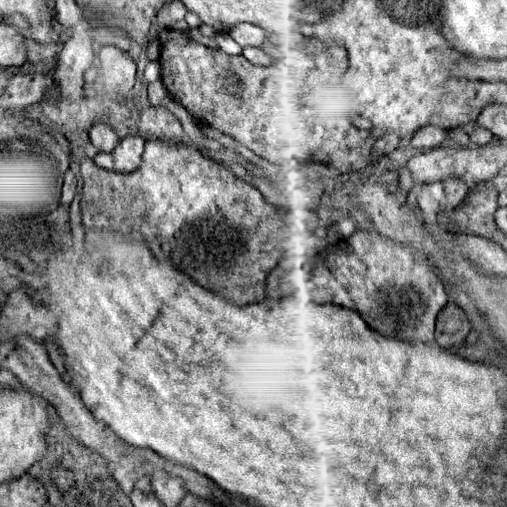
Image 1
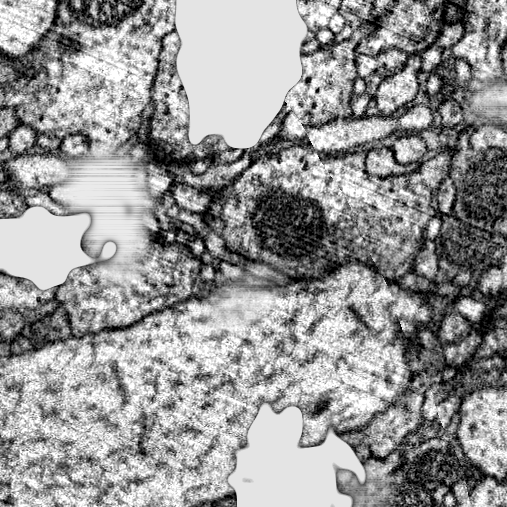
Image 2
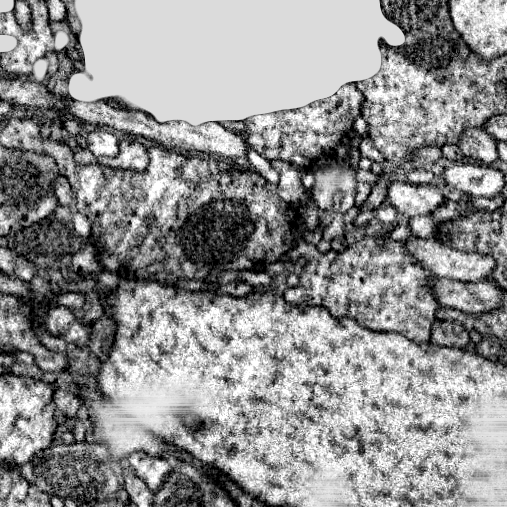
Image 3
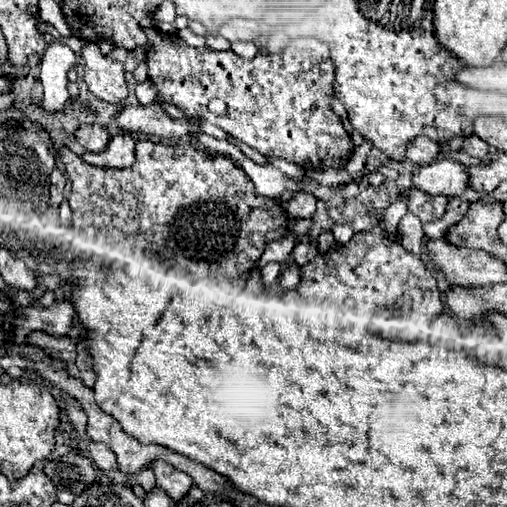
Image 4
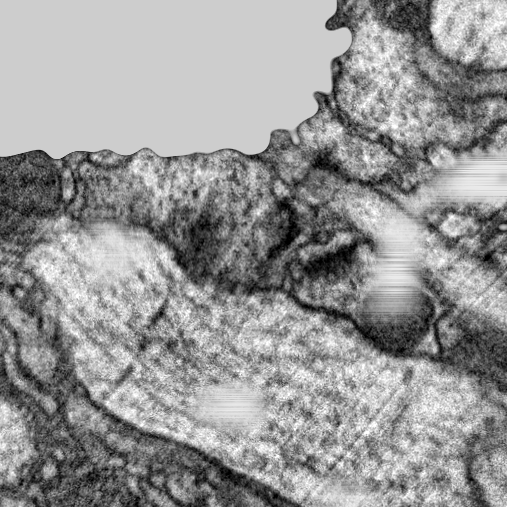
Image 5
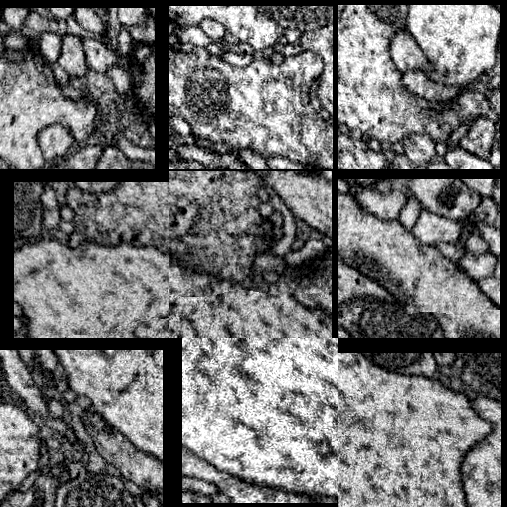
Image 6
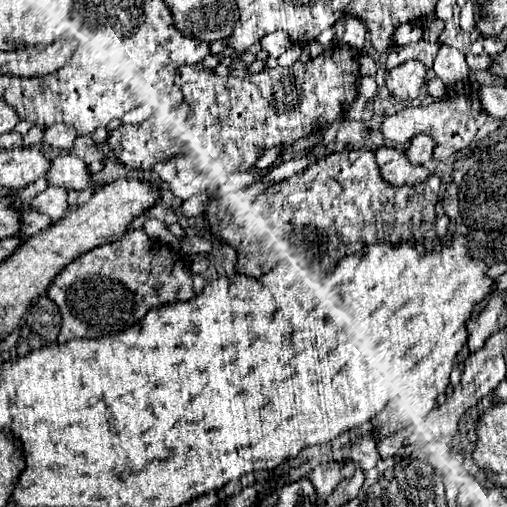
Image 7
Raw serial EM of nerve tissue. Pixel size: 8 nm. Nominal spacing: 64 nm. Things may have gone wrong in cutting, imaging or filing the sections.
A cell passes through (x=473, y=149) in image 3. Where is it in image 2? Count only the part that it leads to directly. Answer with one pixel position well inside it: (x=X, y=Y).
(x=23, y=138)

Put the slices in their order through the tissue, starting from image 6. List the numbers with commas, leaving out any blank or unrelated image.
6, 5, 7, 1, 4, 2, 3

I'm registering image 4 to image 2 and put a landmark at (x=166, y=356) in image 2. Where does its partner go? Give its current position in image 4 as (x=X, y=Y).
(x=345, y=366)

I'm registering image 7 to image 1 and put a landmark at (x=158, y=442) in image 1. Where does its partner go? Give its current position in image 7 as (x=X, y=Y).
(x=336, y=424)

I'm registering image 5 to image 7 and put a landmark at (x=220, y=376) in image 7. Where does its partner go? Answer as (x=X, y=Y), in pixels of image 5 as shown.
(x=281, y=389)

